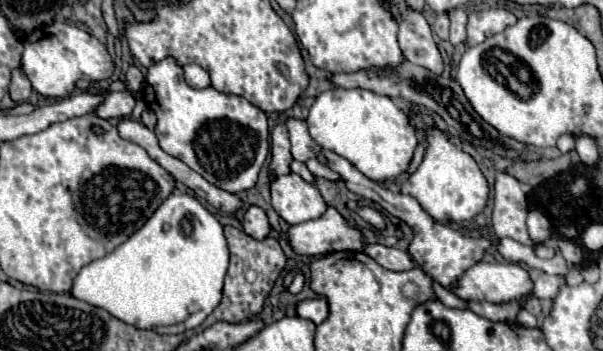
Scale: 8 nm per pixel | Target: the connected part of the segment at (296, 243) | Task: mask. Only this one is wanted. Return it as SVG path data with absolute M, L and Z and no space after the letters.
M328 206L320 218L290 226L288 242L296 254L326 256L332 252L362 252L366 236L360 228L348 224L338 210Z

